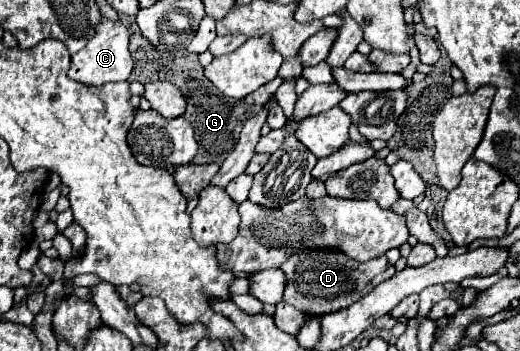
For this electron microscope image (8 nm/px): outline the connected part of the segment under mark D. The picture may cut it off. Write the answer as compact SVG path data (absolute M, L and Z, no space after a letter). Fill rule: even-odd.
M324 249L312 251L306 257L290 257L280 269L288 277L284 303L290 303L296 309L302 309L312 315L334 313L338 309L350 307L352 303L368 295L376 285L380 285L382 281L390 279L396 273L394 265L390 265L386 257L376 257L376 259L370 259L368 263L358 263L358 261L350 261L346 255L338 251L324 251ZM310 307L326 307L326 311L310 309Z

